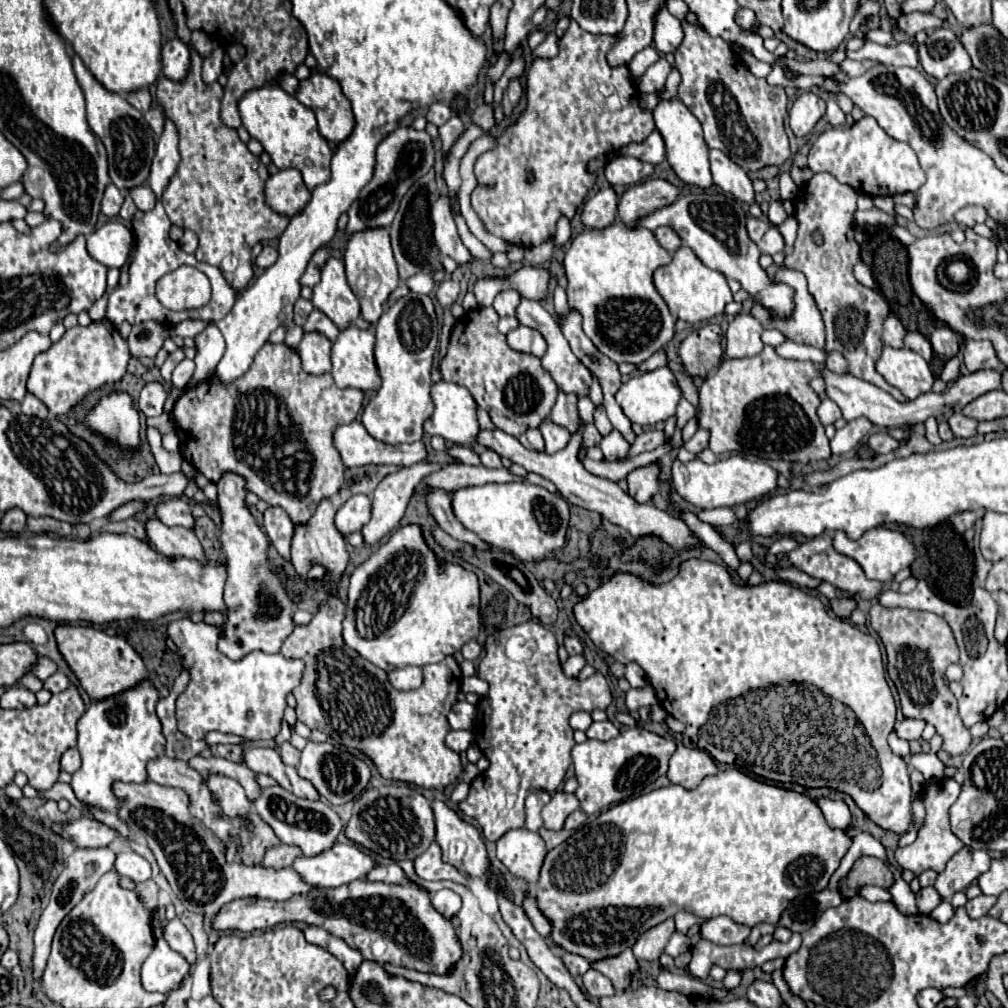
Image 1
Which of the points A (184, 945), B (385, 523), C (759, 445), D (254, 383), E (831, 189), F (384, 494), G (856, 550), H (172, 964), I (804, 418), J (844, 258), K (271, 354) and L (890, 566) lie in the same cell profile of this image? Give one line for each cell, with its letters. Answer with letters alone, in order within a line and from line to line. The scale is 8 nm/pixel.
A
B F
C I
D K
E J
G L
H

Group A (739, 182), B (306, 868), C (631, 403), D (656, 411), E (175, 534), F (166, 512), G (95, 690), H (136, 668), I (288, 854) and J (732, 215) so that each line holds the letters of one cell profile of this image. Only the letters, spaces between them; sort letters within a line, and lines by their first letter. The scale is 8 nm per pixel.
A
B
C D
E
F
G H
I
J

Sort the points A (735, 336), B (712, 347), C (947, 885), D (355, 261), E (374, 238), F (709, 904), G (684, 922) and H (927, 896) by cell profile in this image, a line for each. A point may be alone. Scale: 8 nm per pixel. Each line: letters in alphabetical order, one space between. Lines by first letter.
A
B
C
D E
F
G
H

